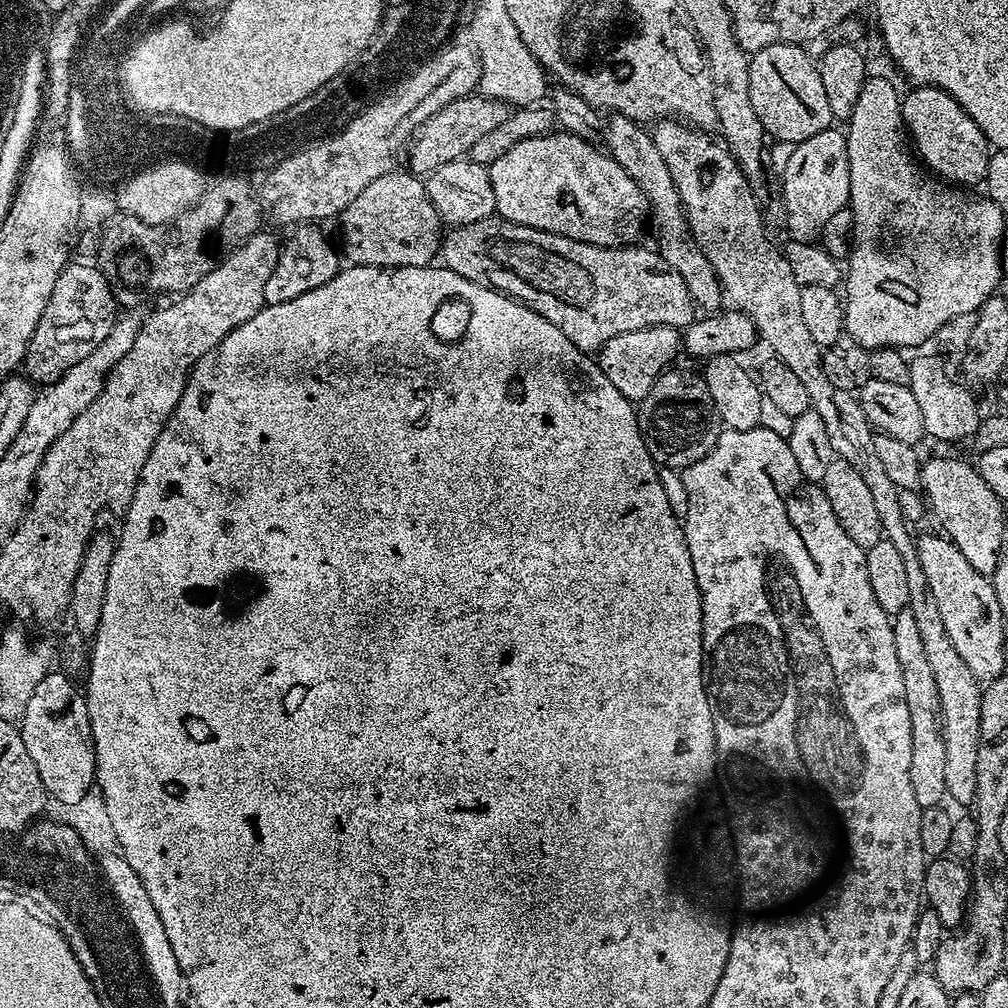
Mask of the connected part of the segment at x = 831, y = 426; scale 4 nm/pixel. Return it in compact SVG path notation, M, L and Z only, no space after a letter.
M676 118L657 120L651 125L650 131L654 138L654 146L658 146L658 154L662 154L662 162L670 170L670 178L674 178L674 186L680 195L680 201L684 204L684 215L688 217L688 230L690 238L702 250L706 262L714 266L714 274L720 280L722 296L728 300L735 311L746 314L750 322L754 322L756 335L761 341L768 343L768 348L775 359L786 362L790 370L798 377L808 395L811 411L822 418L826 425L826 434L830 434L830 446L833 453L839 459L850 462L858 474L866 482L870 489L870 495L874 498L874 506L878 509L878 522L882 522L884 539L894 542L902 562L906 562L906 583L910 590L907 612L914 614L918 634L922 637L922 647L926 653L926 659L930 662L930 670L934 673L934 682L938 685L938 698L942 698L942 720L944 722L944 737L946 738L946 790L951 799L956 799L960 804L971 805L976 799L976 775L978 774L978 746L980 745L980 723L982 722L982 691L981 681L970 674L970 666L962 662L958 650L954 650L954 642L950 642L950 634L946 634L946 625L942 623L942 613L938 610L938 602L934 594L930 594L930 582L926 573L922 570L922 562L918 562L918 540L908 529L904 521L904 508L900 505L901 493L890 482L886 470L882 470L882 462L878 462L874 455L874 429L862 410L859 399L852 392L838 390L830 382L826 382L826 374L822 374L822 349L818 342L806 331L802 323L802 309L800 304L801 283L793 265L772 245L768 232L764 229L764 220L760 217L760 204L752 193L753 185L744 176L744 171L736 165L736 160L727 147L719 139L711 140L707 131L693 126L687 122L681 122Z

